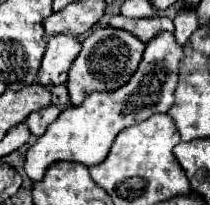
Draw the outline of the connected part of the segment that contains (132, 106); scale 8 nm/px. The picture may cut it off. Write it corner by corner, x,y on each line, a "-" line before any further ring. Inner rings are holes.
160,34
154,42
146,44
144,58
134,72
134,78
116,94
90,94
82,106
70,106
60,112
44,136
40,136
28,150
24,170
32,182
40,182
44,172
56,162
80,162
84,166
96,166
104,162
120,130
140,124
158,112
168,112
174,102
174,90
178,84
178,62
182,60
182,46
174,42
174,34

